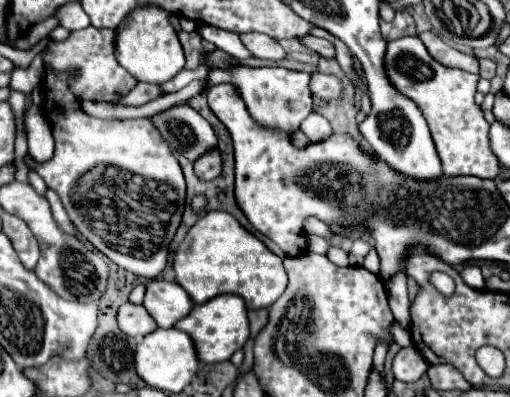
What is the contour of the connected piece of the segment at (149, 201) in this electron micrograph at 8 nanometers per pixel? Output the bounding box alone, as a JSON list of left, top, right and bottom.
[24,68,186,278]

